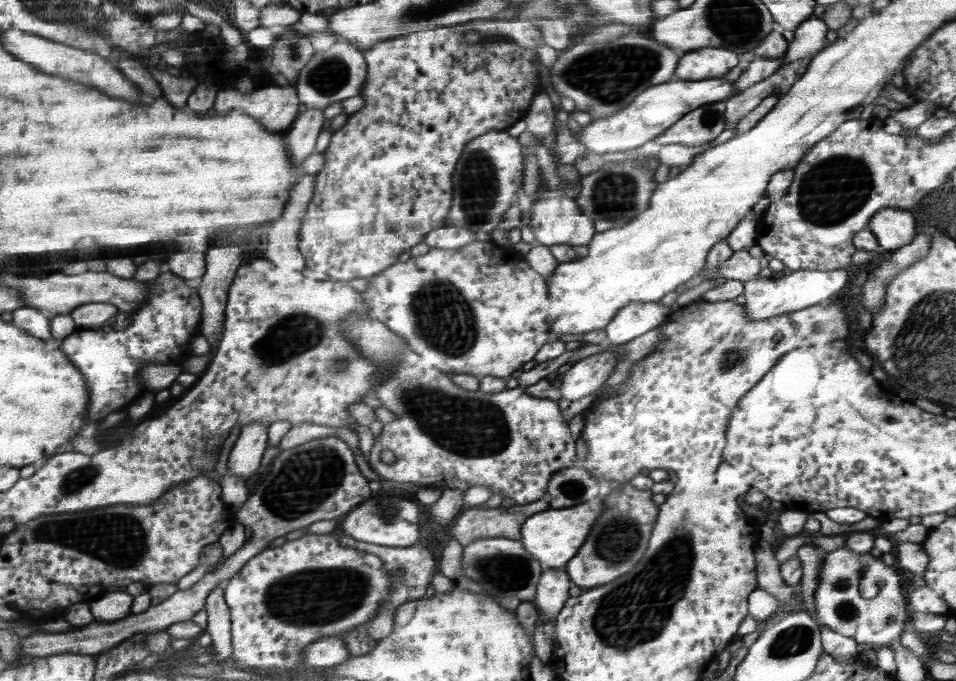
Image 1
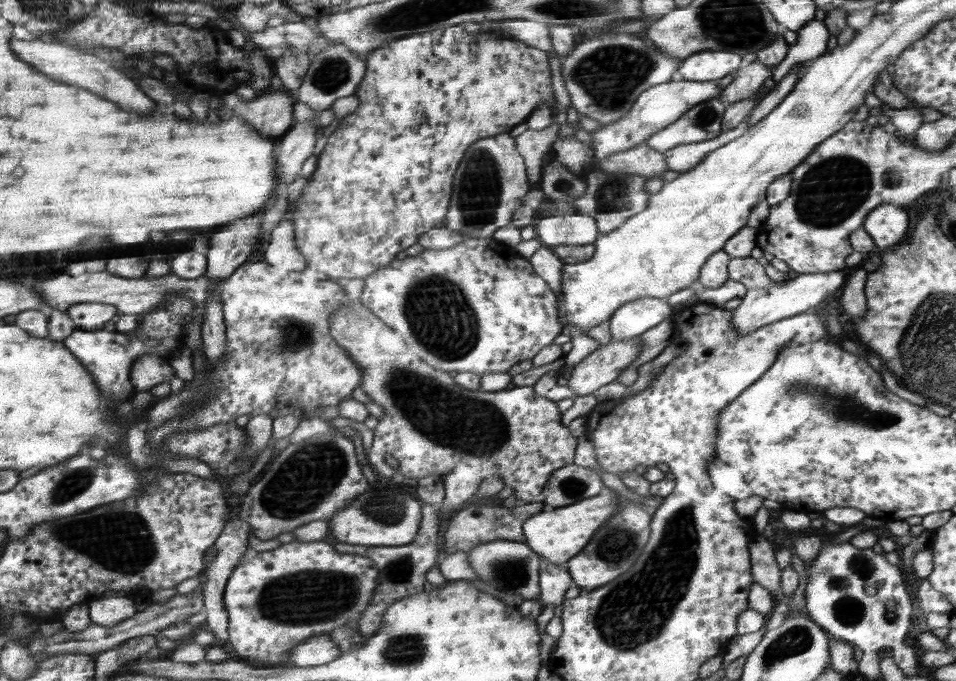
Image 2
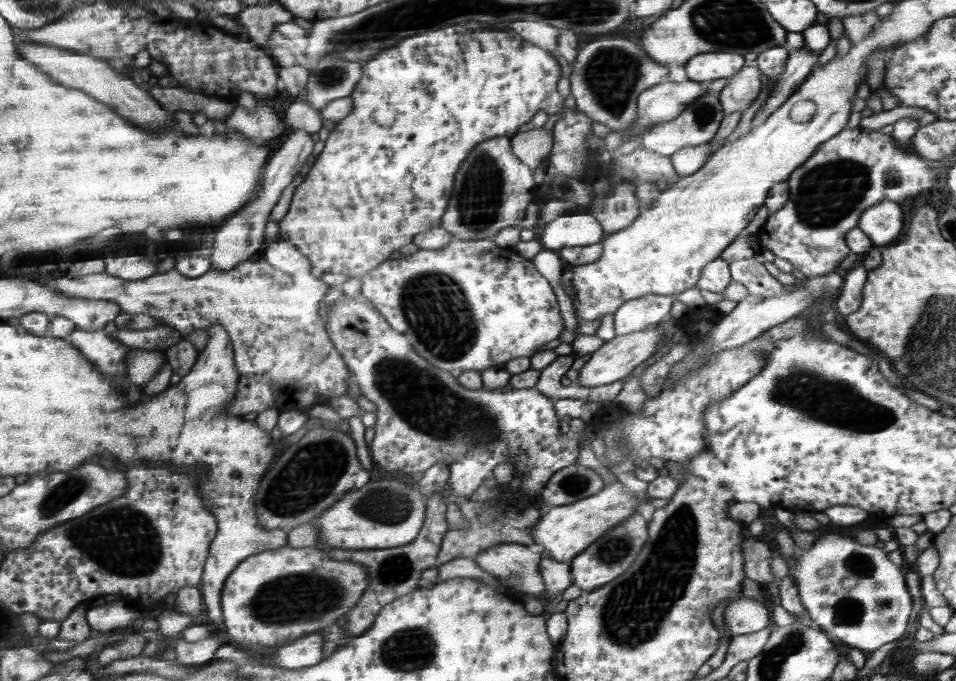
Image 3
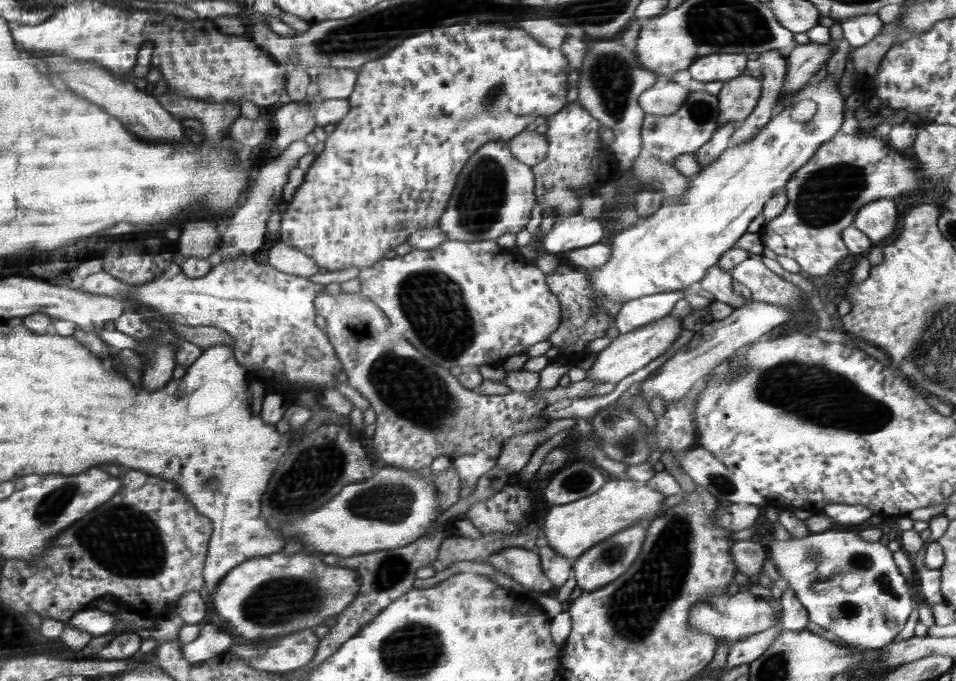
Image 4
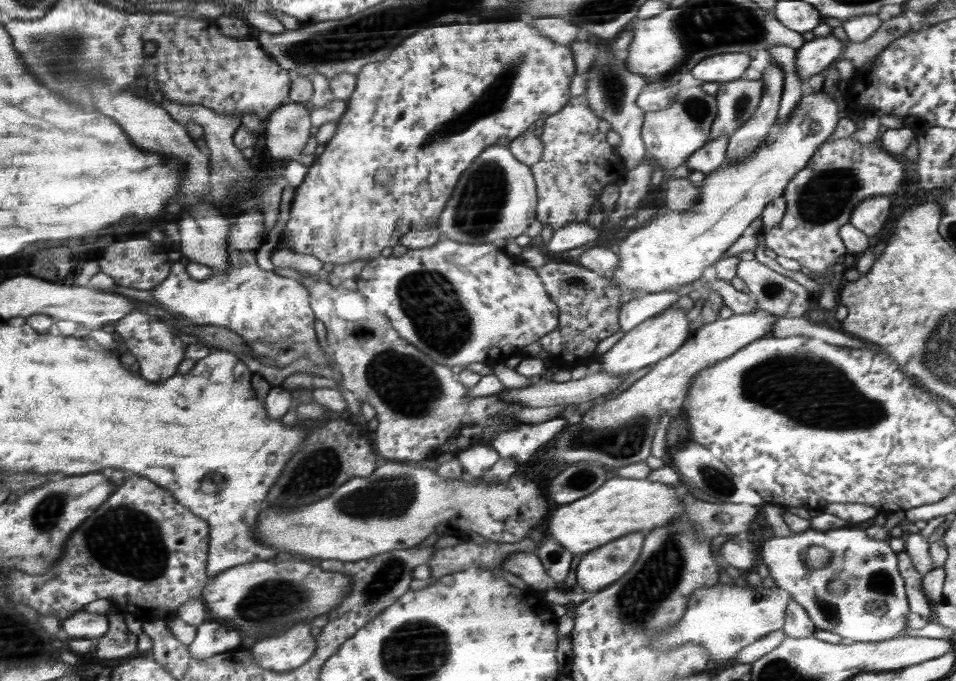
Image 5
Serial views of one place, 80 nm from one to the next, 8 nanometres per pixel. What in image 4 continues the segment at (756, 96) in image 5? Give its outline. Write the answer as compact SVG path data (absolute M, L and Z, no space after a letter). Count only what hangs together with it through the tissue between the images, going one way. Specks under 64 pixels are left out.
M744 72L737 78L723 81L720 98L721 114L717 126L722 127L727 122L739 122L746 119L761 99L763 82L758 77L752 77Z

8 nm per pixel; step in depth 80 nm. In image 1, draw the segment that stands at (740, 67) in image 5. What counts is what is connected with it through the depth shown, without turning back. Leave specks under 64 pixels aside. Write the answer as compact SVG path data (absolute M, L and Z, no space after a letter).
M699 48L679 57L675 70L677 79L697 81L724 77L738 64L738 56L726 48Z

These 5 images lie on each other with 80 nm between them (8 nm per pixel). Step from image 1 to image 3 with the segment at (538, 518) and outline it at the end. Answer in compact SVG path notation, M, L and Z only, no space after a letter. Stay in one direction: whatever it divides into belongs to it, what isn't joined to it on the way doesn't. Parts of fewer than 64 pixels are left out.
M620 481L604 485L600 492L593 495L574 504L550 508L546 515L541 516L532 534L535 543L543 546L543 552L546 550L545 556L560 562L570 562L611 528L616 527L624 519L630 519L634 512L638 512L638 507L649 499L647 491L634 494L634 491Z

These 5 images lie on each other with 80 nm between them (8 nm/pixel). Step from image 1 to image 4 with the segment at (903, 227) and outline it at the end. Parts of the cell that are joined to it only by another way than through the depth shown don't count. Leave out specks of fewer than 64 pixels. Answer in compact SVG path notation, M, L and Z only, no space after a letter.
M891 198L878 199L868 203L857 212L853 225L870 238L870 241L880 242L890 236L898 226L896 204Z

